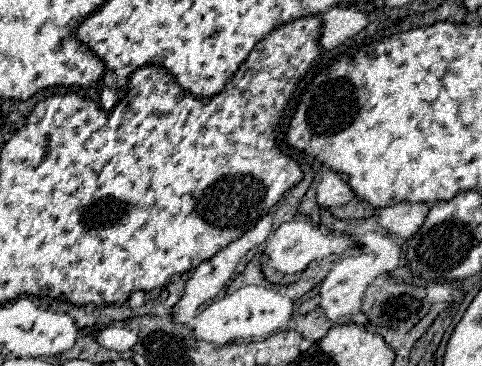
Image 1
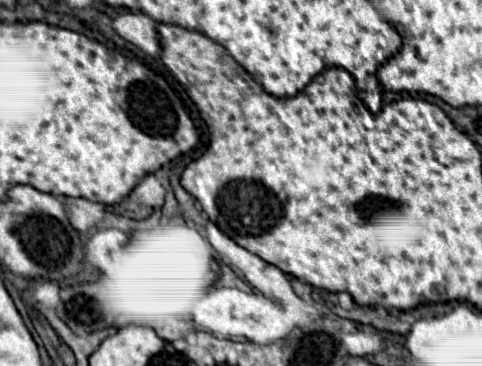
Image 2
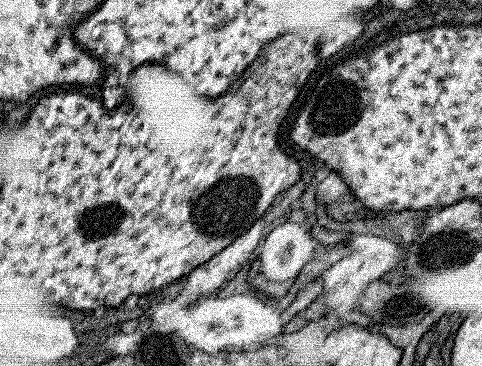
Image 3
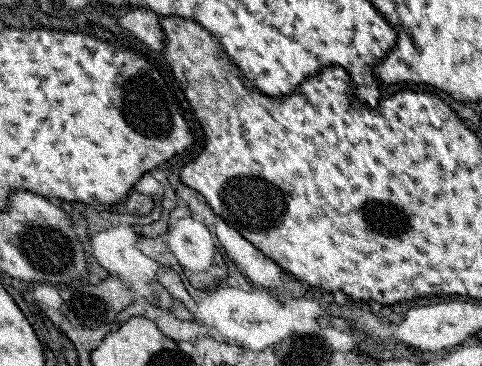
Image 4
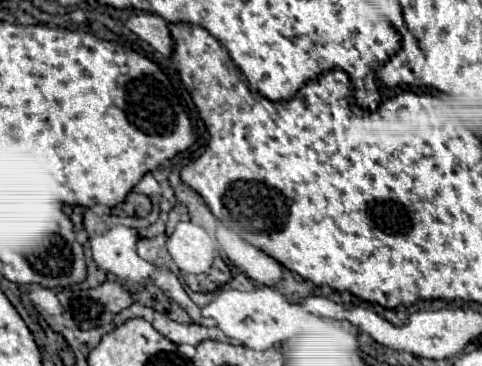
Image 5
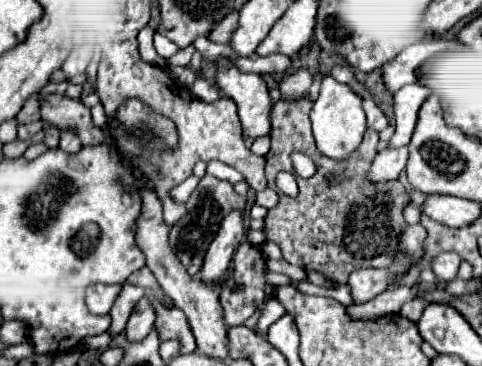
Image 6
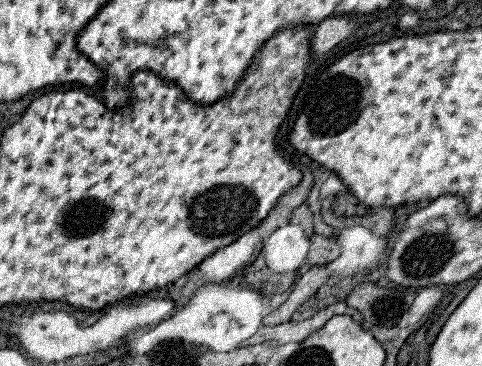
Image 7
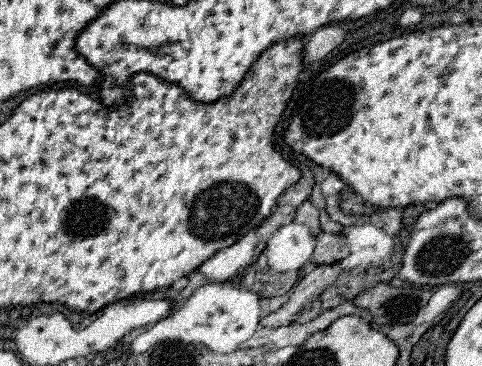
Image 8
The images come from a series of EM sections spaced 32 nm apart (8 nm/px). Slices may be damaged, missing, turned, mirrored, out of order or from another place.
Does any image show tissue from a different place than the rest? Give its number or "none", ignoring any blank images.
6

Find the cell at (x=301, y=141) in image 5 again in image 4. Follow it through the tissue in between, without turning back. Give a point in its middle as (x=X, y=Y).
(x=395, y=207)

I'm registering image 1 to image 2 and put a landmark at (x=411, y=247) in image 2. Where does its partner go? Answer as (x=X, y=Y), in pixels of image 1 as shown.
(x=70, y=253)

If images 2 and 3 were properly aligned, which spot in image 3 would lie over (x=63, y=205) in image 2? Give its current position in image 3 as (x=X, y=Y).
(x=429, y=219)

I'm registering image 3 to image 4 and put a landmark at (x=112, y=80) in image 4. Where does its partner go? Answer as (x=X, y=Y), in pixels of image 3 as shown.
(x=369, y=83)

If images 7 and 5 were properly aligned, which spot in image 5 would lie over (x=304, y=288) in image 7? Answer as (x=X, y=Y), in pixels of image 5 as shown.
(x=174, y=289)

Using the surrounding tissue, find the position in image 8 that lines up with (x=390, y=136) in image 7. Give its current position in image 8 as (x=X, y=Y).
(x=384, y=138)

